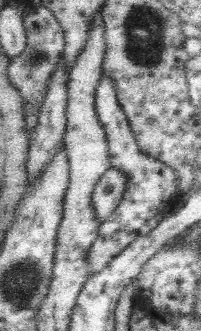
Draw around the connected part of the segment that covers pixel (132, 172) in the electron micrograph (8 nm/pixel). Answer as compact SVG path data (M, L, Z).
M106 75L102 76L97 86L95 105L99 121L106 131L111 165L122 169L127 174L128 182L123 199L115 211L104 222L101 222L98 236L91 246L91 253L87 257L91 276L105 268L105 265L109 264L117 254L121 254L136 237L147 235L164 218L178 184L174 169L140 150L125 112L118 105L113 82Z

